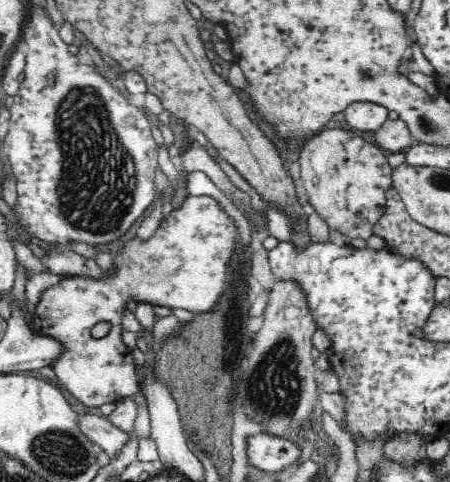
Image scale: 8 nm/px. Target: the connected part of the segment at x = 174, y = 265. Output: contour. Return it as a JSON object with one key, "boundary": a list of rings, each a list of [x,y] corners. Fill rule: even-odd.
{"boundary":[[[188,195],[183,205],[177,211],[172,210],[160,223],[152,237],[143,240],[136,236],[120,248],[120,252],[114,255],[115,268],[108,273],[105,281],[69,275],[63,276],[59,283],[45,289],[35,307],[32,330],[40,335],[63,341],[66,351],[52,367],[58,382],[87,407],[99,408],[105,403],[118,402],[123,397],[134,396],[138,391],[139,375],[132,351],[123,344],[121,339],[122,307],[125,304],[134,305],[141,302],[157,303],[169,308],[181,307],[193,313],[210,310],[218,300],[219,294],[227,286],[224,284],[228,276],[226,265],[230,260],[237,235],[237,226],[233,219],[227,213],[223,213],[223,209],[219,209],[213,199]],[[97,323],[111,325],[105,337],[91,337],[91,331]]]}

